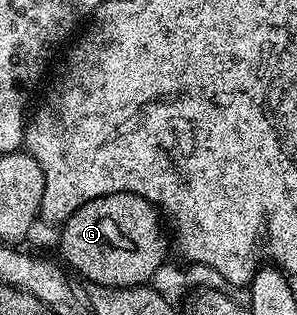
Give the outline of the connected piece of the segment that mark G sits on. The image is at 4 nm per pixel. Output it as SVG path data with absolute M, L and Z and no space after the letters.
M127 192L104 194L84 202L84 206L73 209L67 216L70 217L66 225L63 223L60 228L57 251L62 251L65 267L75 268L84 279L91 280L91 285L136 288L145 285L148 277L163 267L162 259L166 256L166 244L162 241L164 224L157 207L144 197Z

